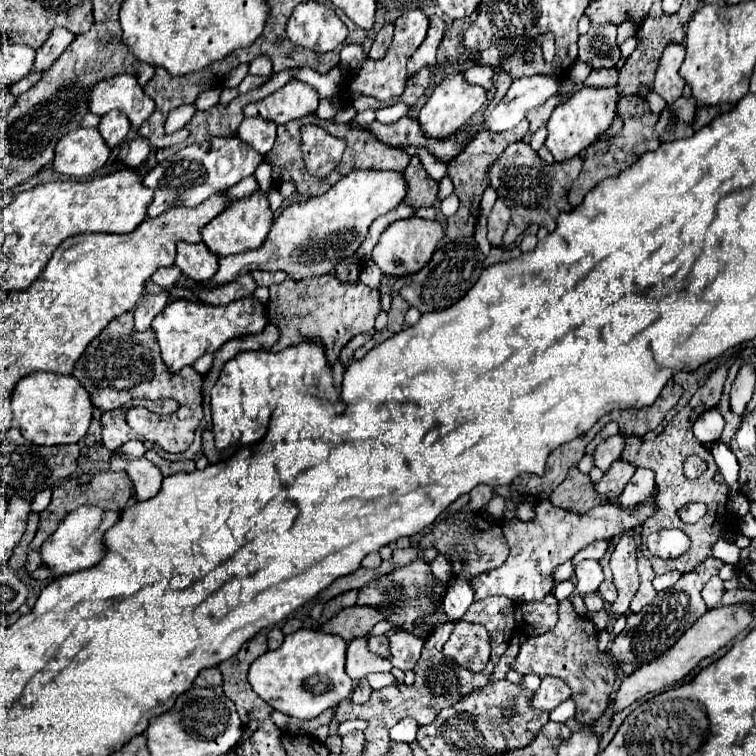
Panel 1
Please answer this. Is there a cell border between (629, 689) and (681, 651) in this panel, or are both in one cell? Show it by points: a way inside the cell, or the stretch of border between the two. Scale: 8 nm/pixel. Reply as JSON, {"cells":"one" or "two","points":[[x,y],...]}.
{"cells":"one","points":[[656,673]]}

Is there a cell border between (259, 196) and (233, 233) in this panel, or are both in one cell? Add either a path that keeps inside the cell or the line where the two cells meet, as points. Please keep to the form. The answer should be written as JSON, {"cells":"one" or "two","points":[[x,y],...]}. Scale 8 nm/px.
{"cells":"one","points":[[237,212]]}

